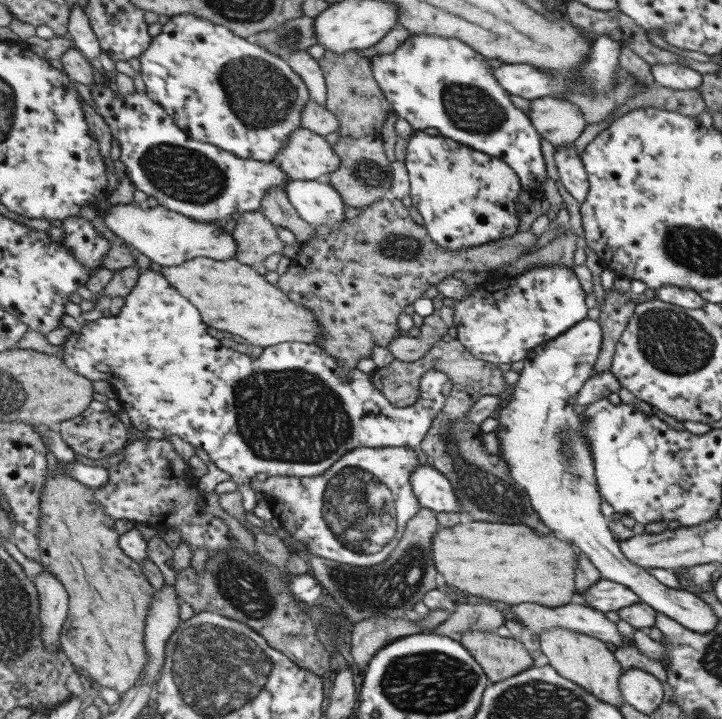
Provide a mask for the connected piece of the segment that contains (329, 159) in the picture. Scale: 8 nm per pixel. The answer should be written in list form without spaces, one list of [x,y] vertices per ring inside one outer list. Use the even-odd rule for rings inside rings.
[[[304,127],[291,132],[283,149],[272,163],[292,180],[325,181],[342,162],[324,136]]]

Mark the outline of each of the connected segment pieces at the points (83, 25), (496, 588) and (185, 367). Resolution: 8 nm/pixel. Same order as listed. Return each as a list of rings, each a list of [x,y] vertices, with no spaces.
[[[70,6],[69,32],[67,36],[73,41],[73,46],[78,49],[88,60],[96,58],[102,52],[98,37],[90,26],[88,16],[84,14],[84,7]]]
[[[472,521],[468,523],[458,523],[454,526],[444,528],[439,527],[434,533],[431,542],[431,555],[434,559],[434,564],[437,572],[440,572],[444,576],[446,584],[458,588],[458,590],[464,590],[464,592],[470,592],[474,596],[485,598],[488,602],[505,602],[506,604],[520,604],[520,603],[538,603],[545,607],[559,607],[567,605],[574,601],[575,598],[575,568],[577,563],[577,548],[573,546],[568,540],[560,540],[556,538],[554,534],[547,534],[546,536],[540,536],[532,530],[529,526],[524,524],[500,524],[490,523],[484,521]]]
[[[150,268],[143,270],[136,286],[127,294],[125,305],[117,315],[101,317],[90,321],[83,326],[80,332],[76,333],[70,330],[67,339],[61,344],[62,360],[64,365],[74,371],[74,373],[92,380],[103,380],[109,383],[117,394],[117,400],[121,403],[121,408],[125,409],[130,417],[132,425],[146,435],[149,439],[166,439],[174,436],[182,438],[192,446],[200,446],[208,452],[211,461],[231,476],[232,482],[238,484],[239,492],[242,495],[242,506],[246,511],[252,511],[257,505],[257,498],[254,494],[255,488],[251,481],[256,474],[267,474],[271,476],[295,476],[295,477],[315,477],[328,470],[341,456],[344,456],[350,450],[358,447],[376,448],[376,447],[402,447],[410,446],[419,450],[419,444],[422,442],[432,422],[435,414],[445,406],[448,396],[452,392],[452,380],[446,374],[440,371],[430,369],[426,375],[420,377],[420,395],[418,401],[410,407],[396,408],[386,399],[381,390],[372,385],[369,374],[364,374],[357,368],[352,368],[346,376],[342,376],[342,371],[330,353],[323,350],[316,344],[306,344],[304,342],[284,342],[274,346],[267,346],[258,358],[252,358],[245,353],[237,352],[230,347],[225,347],[218,339],[212,337],[206,331],[207,324],[201,319],[199,310],[185,297],[182,296],[166,277],[160,273],[152,271]]]

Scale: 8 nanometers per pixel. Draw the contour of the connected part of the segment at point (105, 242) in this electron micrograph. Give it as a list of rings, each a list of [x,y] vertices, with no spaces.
[[[78,214],[65,218],[59,222],[59,226],[65,232],[61,243],[74,255],[77,262],[92,272],[102,267],[111,242],[94,228],[91,220]]]

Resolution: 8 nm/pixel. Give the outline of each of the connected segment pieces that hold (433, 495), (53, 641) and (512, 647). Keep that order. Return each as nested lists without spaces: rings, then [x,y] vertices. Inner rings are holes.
[[[423,461],[410,473],[410,484],[420,507],[437,512],[459,513],[460,503],[450,481]]]
[[[47,570],[34,578],[39,592],[39,619],[42,643],[47,650],[59,650],[60,632],[63,629],[68,610],[68,597],[62,583]]]
[[[477,629],[460,633],[460,643],[483,668],[490,684],[512,678],[533,666],[523,639],[502,638],[496,630]]]

